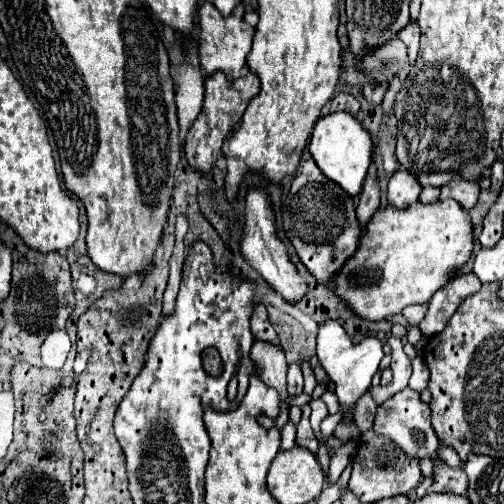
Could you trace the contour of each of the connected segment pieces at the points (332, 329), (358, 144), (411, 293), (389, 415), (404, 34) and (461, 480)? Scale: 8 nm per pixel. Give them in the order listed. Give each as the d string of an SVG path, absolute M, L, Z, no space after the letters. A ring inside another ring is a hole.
M329 320L319 326L319 336L317 336L317 358L329 378L337 384L337 398L341 404L341 424L353 426L355 424L355 406L359 398L367 392L371 386L373 374L379 370L379 362L383 358L383 344L377 338L363 338L359 343L354 344L345 334L345 330L335 322Z
M333 112L333 114L321 116L315 122L315 128L309 140L309 152L315 158L321 172L329 180L337 182L349 196L357 196L361 192L369 162L371 162L371 150L373 150L373 144L371 144L369 132L361 126L359 120L355 120L347 112Z
M455 200L433 202L433 204L419 204L419 202L417 202L415 206L405 208L405 210L397 210L397 208L393 208L393 206L387 206L385 210L377 210L377 212L373 214L373 218L369 220L369 224L367 224L367 228L365 228L365 234L363 234L361 240L359 240L357 252L355 252L355 254L343 264L343 268L331 278L329 288L331 288L331 292L333 292L345 306L349 306L359 318L371 320L371 322L385 320L385 318L389 318L389 316L393 316L393 314L399 314L399 312L401 312L405 306L409 306L409 304L427 304L427 302L431 300L431 296L433 296L439 288L443 288L443 284L469 260L471 252L473 252L473 228L471 228L471 220L469 220L469 214L463 212L463 208L459 208L459 204L455 204Z
M411 388L397 392L387 402L377 406L373 430L377 436L385 436L393 444L397 444L409 458L415 458L415 460L429 458L433 464L445 462L439 454L439 438L437 438L433 424L431 424L431 408L425 406L425 402L419 398L419 394Z
M411 20L401 32L399 38L407 44L409 48L409 66L414 66L415 58L417 58L417 50L419 50L419 22Z
M435 468L435 480L429 488L429 492L451 492L451 494L459 494L463 496L467 492L467 476L463 476L461 468Z

